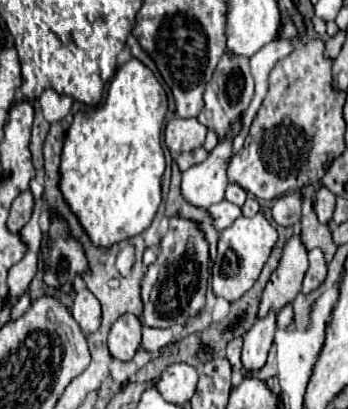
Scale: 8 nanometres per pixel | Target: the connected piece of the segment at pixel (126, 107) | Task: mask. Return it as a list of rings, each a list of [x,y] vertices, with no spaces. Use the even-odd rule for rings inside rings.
[[[131,57],[119,67],[103,105],[75,113],[61,155],[63,197],[85,227],[93,245],[111,247],[145,231],[161,203],[165,157],[161,129],[167,93],[153,71]]]

